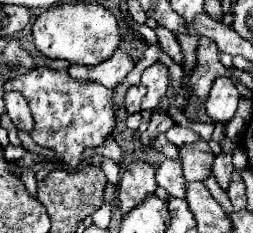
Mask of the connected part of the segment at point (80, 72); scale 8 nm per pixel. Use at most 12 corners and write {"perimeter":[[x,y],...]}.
{"perimeter":[[116,50],[96,66],[70,66],[72,80],[116,88],[134,60]]}

